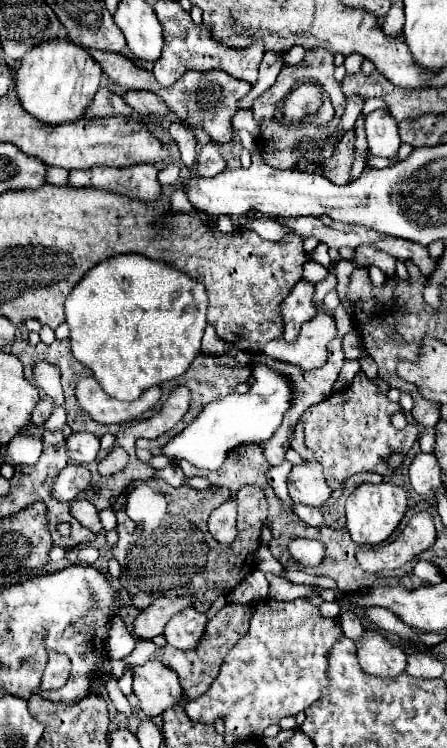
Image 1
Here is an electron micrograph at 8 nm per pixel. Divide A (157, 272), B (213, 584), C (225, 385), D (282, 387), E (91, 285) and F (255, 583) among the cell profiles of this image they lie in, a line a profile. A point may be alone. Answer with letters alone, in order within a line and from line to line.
A E
B
C
D
F

